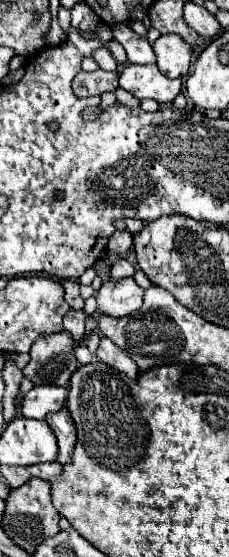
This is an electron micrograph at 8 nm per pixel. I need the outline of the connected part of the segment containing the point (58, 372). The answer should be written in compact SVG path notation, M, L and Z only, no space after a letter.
M64 330L58 334L38 338L32 344L32 360L24 368L24 376L34 380L34 384L66 386L70 376L78 368L72 344L74 342L70 334Z

